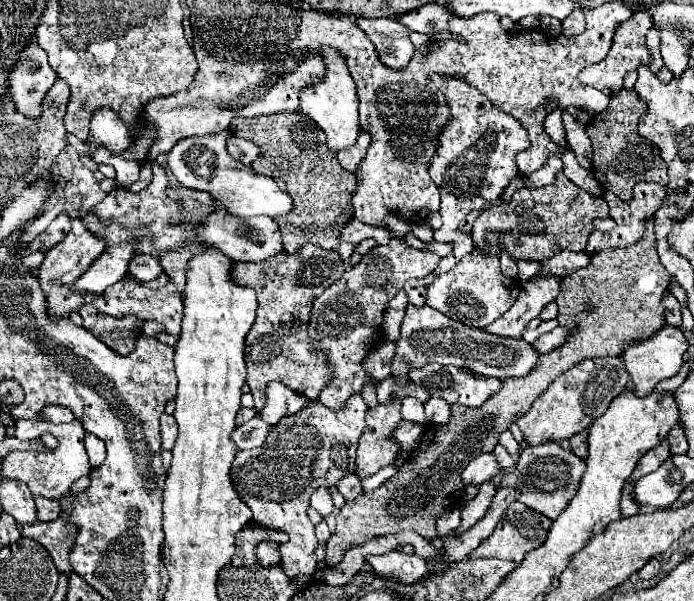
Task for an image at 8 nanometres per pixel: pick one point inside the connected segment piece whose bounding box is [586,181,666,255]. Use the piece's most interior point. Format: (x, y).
(630, 216)

